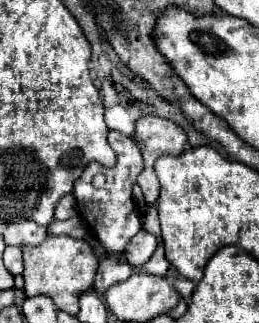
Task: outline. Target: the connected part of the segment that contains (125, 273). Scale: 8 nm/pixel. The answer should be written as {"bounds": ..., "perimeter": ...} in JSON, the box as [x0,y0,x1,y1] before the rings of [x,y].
{"bounds":[95,255,133,303],"perimeter":[[[107,255],[101,259],[99,263],[99,271],[95,277],[95,291],[99,293],[101,301],[105,303],[105,291],[107,287],[111,287],[117,281],[127,279],[133,273],[131,265],[127,263],[127,259],[123,255]]]}

